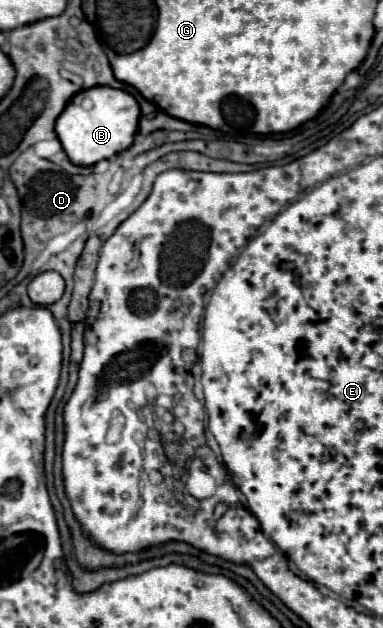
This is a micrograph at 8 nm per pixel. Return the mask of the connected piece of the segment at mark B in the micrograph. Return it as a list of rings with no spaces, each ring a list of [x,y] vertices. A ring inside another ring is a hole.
[[[91,87],[79,91],[69,101],[61,117],[55,121],[55,133],[73,165],[91,167],[131,147],[139,125],[139,115],[139,103],[127,91],[113,87]]]

